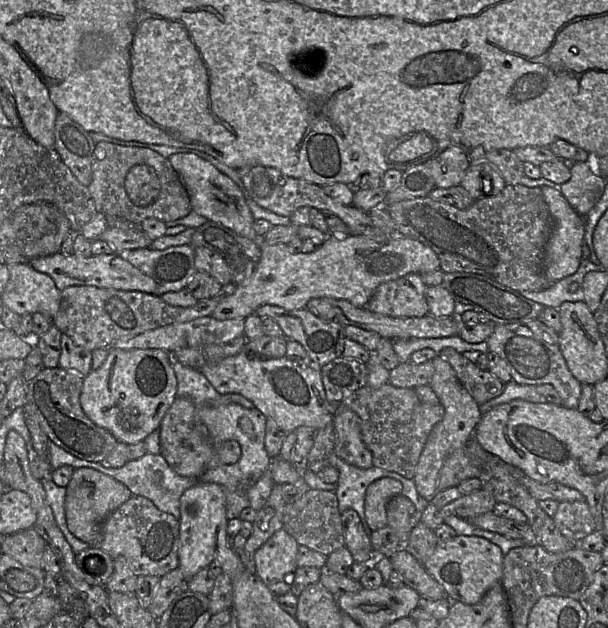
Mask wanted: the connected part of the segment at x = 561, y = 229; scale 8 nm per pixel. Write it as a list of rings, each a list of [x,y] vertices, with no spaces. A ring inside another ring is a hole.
[[[541,186],[541,191],[553,218],[553,230],[545,248],[543,273],[551,283],[555,283],[574,274],[579,268],[582,260],[586,219],[577,213],[559,190]]]

